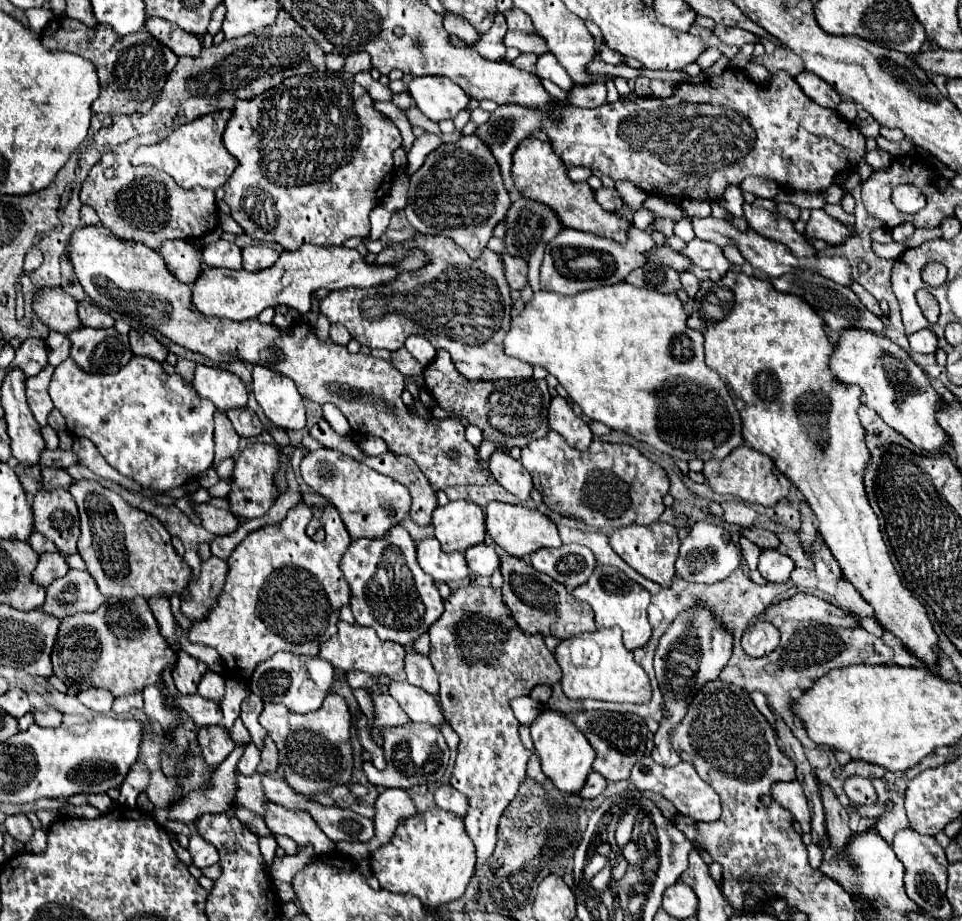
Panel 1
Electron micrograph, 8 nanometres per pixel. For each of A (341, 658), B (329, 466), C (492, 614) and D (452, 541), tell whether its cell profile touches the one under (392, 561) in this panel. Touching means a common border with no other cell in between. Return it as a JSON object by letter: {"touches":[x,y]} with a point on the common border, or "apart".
{"A":{"touches":[380,638]},"B":{"touches":[376,536]},"C":{"touches":[438,617]},"D":"apart"}

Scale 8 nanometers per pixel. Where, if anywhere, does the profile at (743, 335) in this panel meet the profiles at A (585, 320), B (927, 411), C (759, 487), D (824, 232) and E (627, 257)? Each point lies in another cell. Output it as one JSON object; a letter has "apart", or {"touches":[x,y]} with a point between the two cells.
{"A":{"touches":[718,376]},"B":{"touches":[841,380]},"C":{"touches":[770,458]},"D":"apart","E":"apart"}

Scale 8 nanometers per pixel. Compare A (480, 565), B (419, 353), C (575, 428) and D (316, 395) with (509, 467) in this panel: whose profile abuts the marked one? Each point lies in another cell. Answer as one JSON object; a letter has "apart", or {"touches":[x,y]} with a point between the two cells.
{"A":"apart","B":"apart","C":"apart","D":{"touches":[491,475]}}

